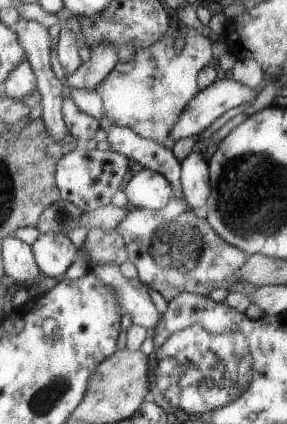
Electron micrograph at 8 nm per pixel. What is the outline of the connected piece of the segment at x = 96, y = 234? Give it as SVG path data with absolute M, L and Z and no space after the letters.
M94 228L86 239L86 247L90 250L97 264L113 263L122 265L130 260L130 252L127 248L125 237L118 231Z

